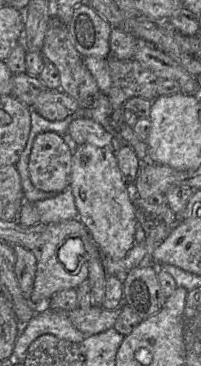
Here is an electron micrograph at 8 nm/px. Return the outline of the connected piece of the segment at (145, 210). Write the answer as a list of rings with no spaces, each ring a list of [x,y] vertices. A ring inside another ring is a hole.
[[[133,195],[133,204],[138,223],[135,243],[146,243],[149,247],[155,248],[171,234],[178,224],[176,213],[166,204],[150,204],[135,195]]]

